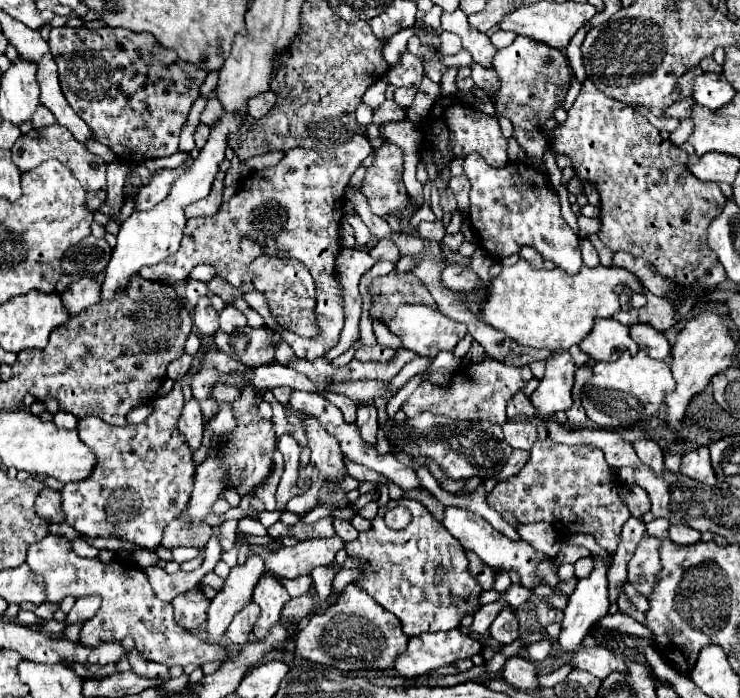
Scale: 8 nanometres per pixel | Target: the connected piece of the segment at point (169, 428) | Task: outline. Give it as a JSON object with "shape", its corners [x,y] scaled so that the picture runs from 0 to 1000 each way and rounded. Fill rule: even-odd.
{"shape":[[[235,549],[235,557],[224,566],[224,569],[216,569],[211,577],[208,577],[208,589],[197,597],[195,606],[189,609],[168,609],[168,612],[157,612],[157,609],[146,609],[141,606],[135,597],[114,597],[105,603],[105,623],[108,629],[122,638],[127,643],[127,649],[132,652],[132,666],[127,672],[127,678],[119,683],[119,689],[108,689],[108,692],[89,692],[86,701],[81,703],[84,706],[84,729],[89,735],[89,749],[95,749],[103,761],[108,761],[111,766],[119,766],[119,769],[159,769],[176,781],[189,781],[189,784],[197,784],[197,787],[208,787],[216,781],[219,775],[219,764],[224,758],[224,752],[232,746],[232,744],[241,744],[241,738],[251,729],[251,721],[257,715],[257,706],[259,706],[259,695],[262,695],[262,660],[259,660],[259,646],[254,643],[254,635],[249,632],[246,620],[241,617],[241,597],[246,592],[246,580],[249,580],[249,567],[246,563],[246,552],[243,549]]]}

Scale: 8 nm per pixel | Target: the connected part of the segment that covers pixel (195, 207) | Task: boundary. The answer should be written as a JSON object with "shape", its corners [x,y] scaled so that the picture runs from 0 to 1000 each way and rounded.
{"shape":[[[297,245],[286,262],[286,274],[278,285],[268,288],[268,291],[259,291],[251,297],[251,311],[276,311],[276,308],[289,308],[297,294],[300,294],[300,259],[303,259],[303,248]]]}

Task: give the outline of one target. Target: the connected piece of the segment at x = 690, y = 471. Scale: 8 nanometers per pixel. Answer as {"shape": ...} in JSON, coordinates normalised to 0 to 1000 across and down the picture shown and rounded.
{"shape":[[[943,640],[938,646],[924,649],[922,652],[919,678],[927,681],[927,683],[932,683],[932,686],[938,686],[938,689],[959,695],[959,698],[968,698],[968,692],[970,692],[968,678],[965,678],[962,663],[959,663],[957,640]]]}

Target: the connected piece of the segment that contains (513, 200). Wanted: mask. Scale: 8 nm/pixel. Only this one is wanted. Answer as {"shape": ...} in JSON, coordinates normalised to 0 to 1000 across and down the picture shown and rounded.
{"shape":[[[646,219],[627,228],[627,248],[635,256],[635,314],[646,331],[649,351],[668,374],[695,365],[708,351],[719,351],[735,371],[746,371],[768,391],[778,391],[786,380],[781,337],[757,308],[757,285],[738,251],[705,236],[668,242],[651,231]]]}

